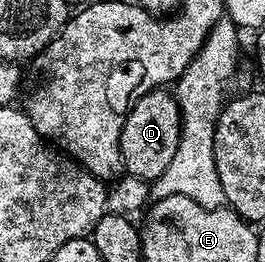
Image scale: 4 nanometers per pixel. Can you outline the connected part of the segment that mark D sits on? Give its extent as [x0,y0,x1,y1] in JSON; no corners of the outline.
[119,89,183,183]

